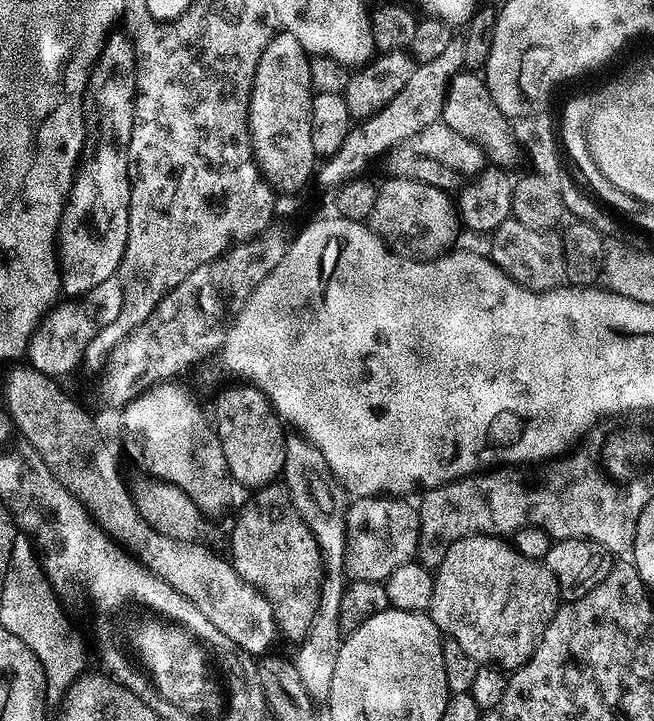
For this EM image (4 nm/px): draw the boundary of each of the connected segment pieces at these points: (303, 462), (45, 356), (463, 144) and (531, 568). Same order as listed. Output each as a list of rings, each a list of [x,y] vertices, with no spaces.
[[[292,434],[284,442],[284,471],[282,483],[288,489],[288,498],[296,515],[301,516],[306,526],[316,535],[316,544],[320,547],[321,559],[324,562],[324,579],[320,586],[320,605],[314,614],[314,622],[310,622],[310,630],[304,640],[299,641],[300,648],[294,655],[294,663],[298,675],[302,677],[302,687],[313,702],[327,701],[330,685],[334,683],[334,662],[338,662],[338,650],[342,633],[338,626],[338,602],[342,602],[342,594],[346,583],[344,570],[344,535],[346,534],[346,514],[350,503],[349,493],[344,491],[336,475],[326,466],[326,458],[308,440],[299,434]]]
[[[119,275],[111,276],[106,278],[106,282],[94,286],[94,290],[85,296],[68,298],[63,302],[57,303],[32,331],[26,353],[27,363],[31,367],[53,378],[61,378],[76,367],[81,367],[94,334],[98,334],[101,326],[110,326],[110,322],[118,318],[122,310],[122,282]]]
[[[443,122],[426,126],[426,130],[418,130],[418,134],[397,144],[387,153],[387,160],[390,167],[396,168],[399,179],[417,180],[445,190],[459,189],[486,167],[485,154],[479,145],[456,134]]]
[[[467,536],[458,542],[454,542],[454,546],[450,546],[450,550],[446,550],[446,558],[442,558],[440,565],[434,569],[432,581],[434,582],[434,594],[430,598],[427,613],[431,616],[433,622],[440,627],[441,633],[447,639],[458,642],[458,646],[462,646],[462,650],[466,650],[466,654],[470,654],[470,658],[474,658],[477,664],[501,670],[518,669],[532,657],[542,634],[546,630],[546,626],[552,621],[557,608],[562,603],[560,587],[552,571],[541,561],[524,557],[507,539],[498,536]]]

